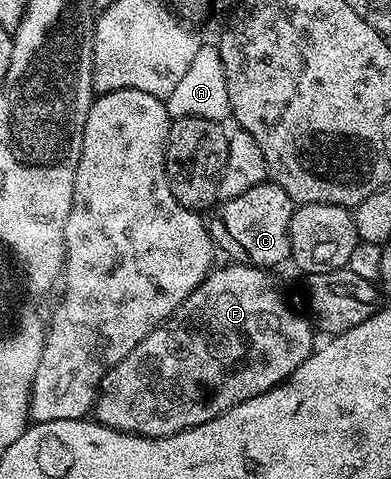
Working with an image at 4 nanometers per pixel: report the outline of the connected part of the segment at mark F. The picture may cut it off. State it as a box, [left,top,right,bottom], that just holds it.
[94,265,316,438]

